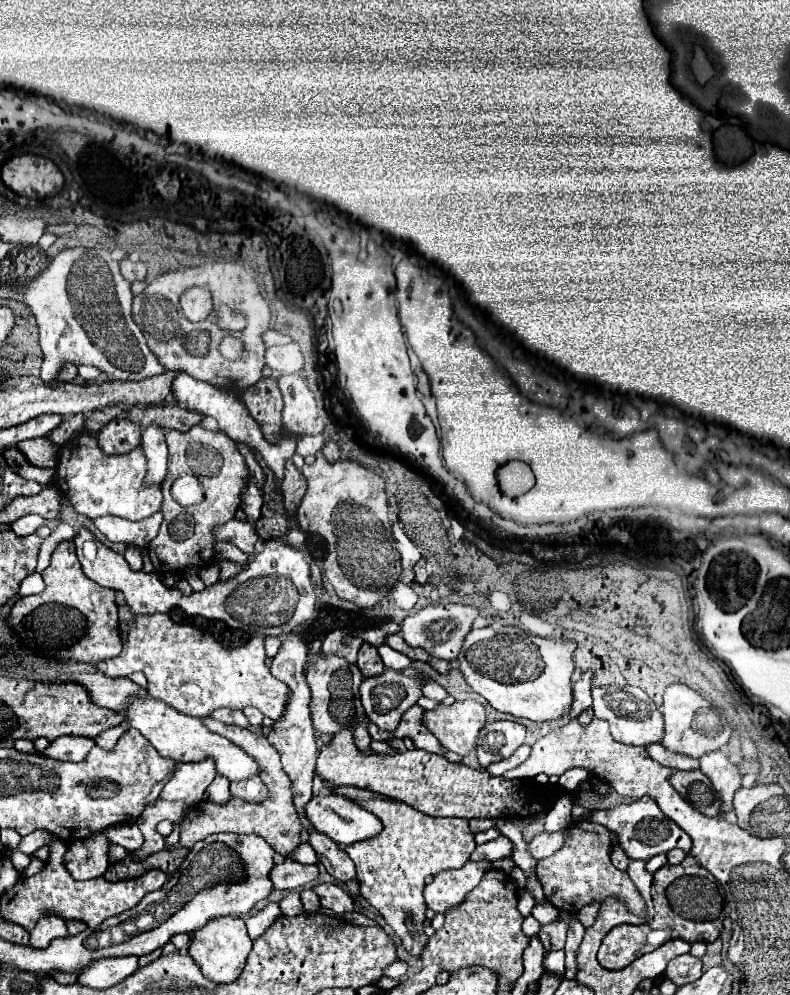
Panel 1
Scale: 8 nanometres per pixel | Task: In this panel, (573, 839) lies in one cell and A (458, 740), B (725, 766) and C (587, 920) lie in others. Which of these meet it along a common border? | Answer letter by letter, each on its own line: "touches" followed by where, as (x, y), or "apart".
A: apart
B: apart
C: touches (587, 905)

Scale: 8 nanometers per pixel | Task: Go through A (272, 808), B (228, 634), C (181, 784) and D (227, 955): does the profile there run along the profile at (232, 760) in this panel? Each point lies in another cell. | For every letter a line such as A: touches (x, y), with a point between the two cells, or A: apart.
A: touches (233, 744)
B: touches (174, 708)
C: touches (201, 760)
D: apart

